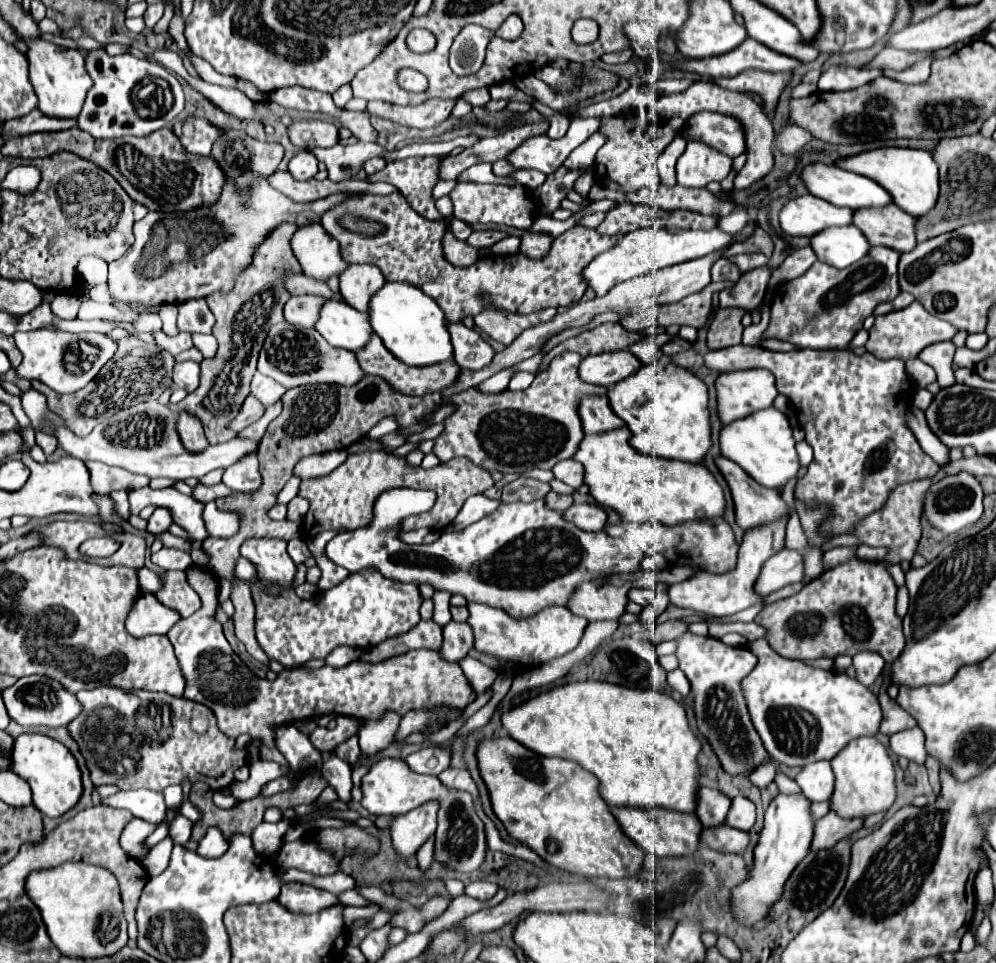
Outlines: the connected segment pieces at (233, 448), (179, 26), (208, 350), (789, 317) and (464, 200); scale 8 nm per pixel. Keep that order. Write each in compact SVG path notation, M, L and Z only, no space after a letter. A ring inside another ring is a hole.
M35 389L21 391L21 405L23 405L23 411L27 413L27 417L31 419L33 429L43 431L43 427L49 425L59 441L59 447L65 453L77 455L79 459L93 459L93 461L101 461L105 465L123 467L131 473L139 473L149 479L155 479L155 477L169 477L175 481L179 481L179 479L183 481L189 477L201 479L205 473L209 473L213 469L227 469L239 457L257 449L255 441L231 439L227 443L209 445L201 453L187 453L175 431L175 421L177 421L175 415L167 409L167 405L159 405L157 401L139 403L129 409L121 409L121 411L113 413L109 419L101 421L87 437L77 437L73 431L69 431L69 427L65 427L65 421L59 419L59 415L55 411L49 411L45 395L41 395Z
M175 13L175 17L171 19L169 35L177 41L179 49L185 53L185 51L187 51L187 43L185 43L185 37L183 37L183 19L181 19L181 13Z
M193 333L193 345L203 353L203 357L213 357L215 349L217 349L217 341L213 335L201 335L201 333Z
M873 247L857 263L835 269L817 261L801 277L787 281L771 305L771 321L763 339L789 341L801 349L847 349L853 335L881 301L899 295L897 283L899 253L887 247Z
M457 183L455 189L449 193L455 217L465 221L467 225L475 223L493 223L493 225L507 225L517 229L529 229L533 225L537 205L521 185L479 185L479 183Z

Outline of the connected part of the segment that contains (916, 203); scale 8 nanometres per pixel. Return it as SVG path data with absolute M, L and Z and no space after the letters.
M887 147L887 149L875 149L865 151L855 157L847 157L837 163L841 169L865 175L879 185L883 185L897 207L911 213L913 217L927 215L933 209L933 203L937 203L939 195L939 167L933 159L933 155L925 149L899 149L899 147Z

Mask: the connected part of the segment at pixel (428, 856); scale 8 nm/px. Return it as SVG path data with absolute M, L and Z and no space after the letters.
M431 835L423 845L421 845L421 851L417 853L417 859L419 859L419 865L421 869L427 869L433 861L433 841L435 841L435 835Z

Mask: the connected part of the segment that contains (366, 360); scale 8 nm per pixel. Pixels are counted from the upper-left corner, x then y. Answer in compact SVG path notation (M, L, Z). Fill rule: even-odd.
M373 335L373 339L369 341L367 347L363 347L361 351L355 353L359 359L361 369L367 375L379 375L383 377L395 391L405 393L405 395L427 395L427 393L441 393L445 391L445 387L451 387L457 381L457 375L461 375L461 367L457 367L457 363L445 361L445 363L437 363L431 367L407 367L405 363L401 363L399 359L395 359L381 343L381 339L377 339L377 335Z

